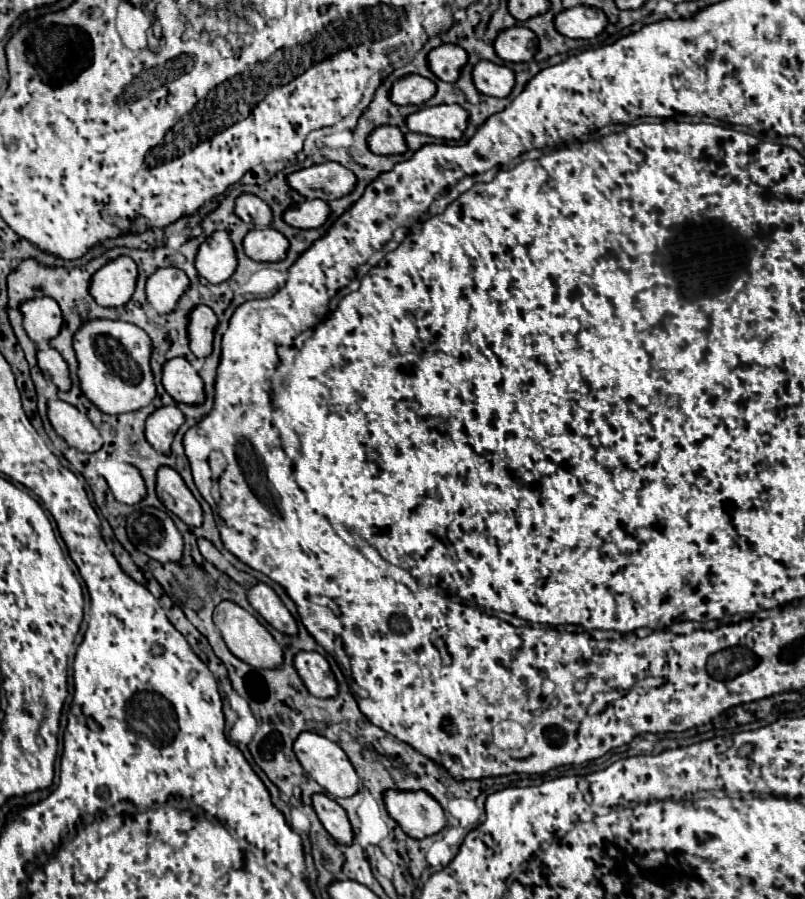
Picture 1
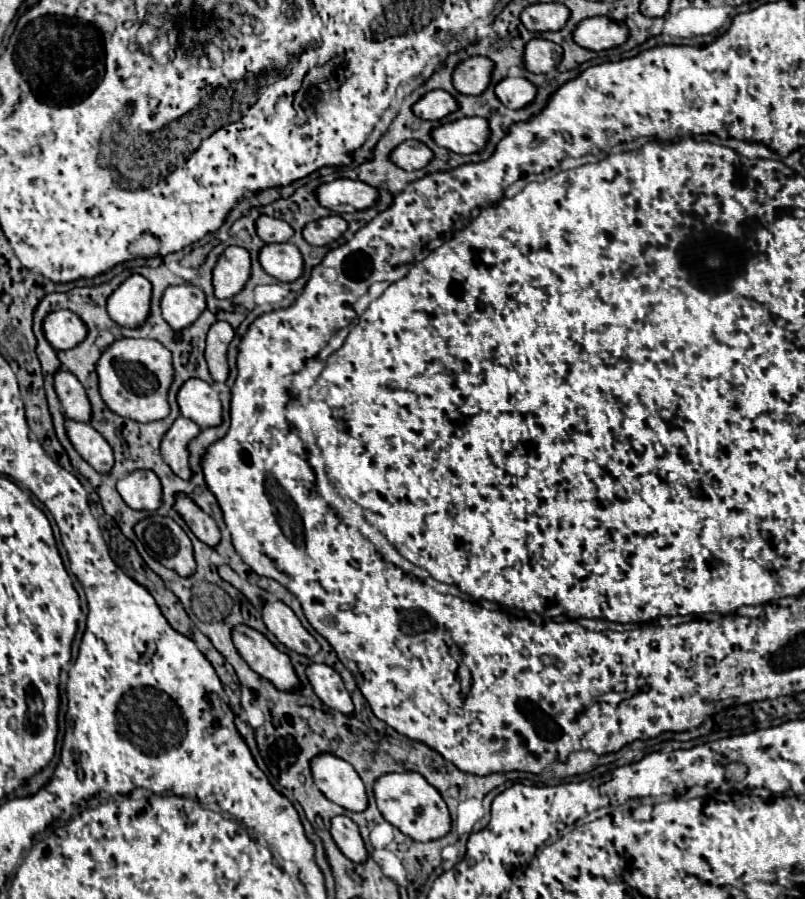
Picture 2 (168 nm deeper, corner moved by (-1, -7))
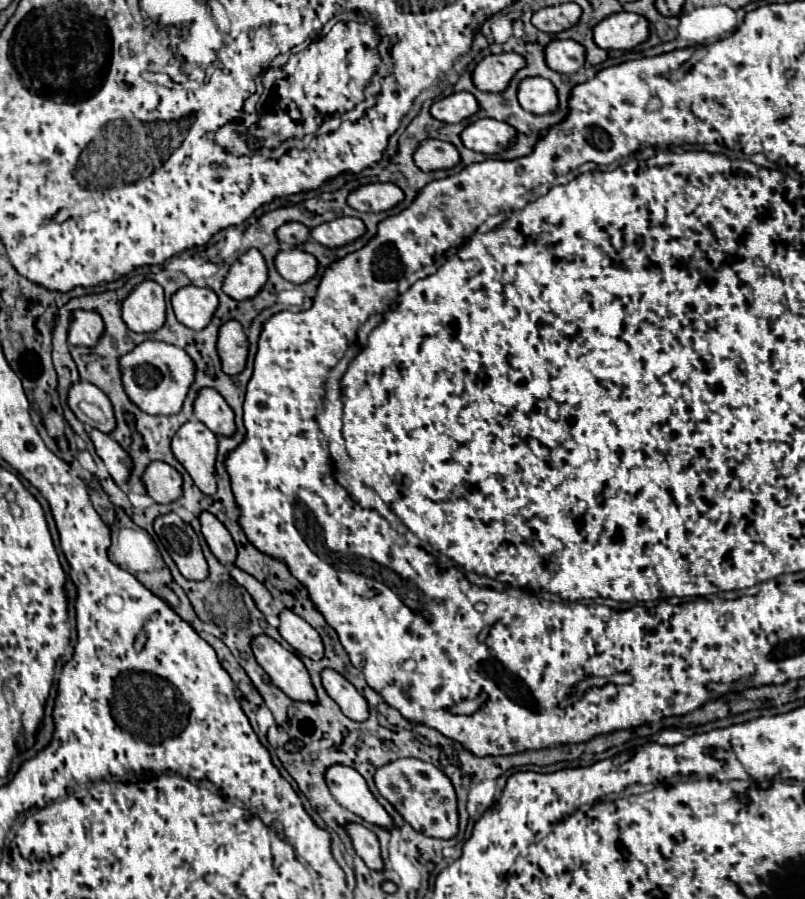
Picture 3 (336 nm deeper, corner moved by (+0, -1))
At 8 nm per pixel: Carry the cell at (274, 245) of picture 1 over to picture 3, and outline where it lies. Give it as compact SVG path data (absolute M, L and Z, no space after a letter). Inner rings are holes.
M300 248L280 250L276 256L276 268L284 280L292 284L304 284L316 276L318 260Z

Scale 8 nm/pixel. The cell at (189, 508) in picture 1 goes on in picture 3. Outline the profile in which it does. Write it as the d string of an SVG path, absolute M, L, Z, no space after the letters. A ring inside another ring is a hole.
M204 512L200 516L200 522L202 522L202 534L204 534L212 554L222 564L234 564L238 550L236 550L236 544L232 540L230 532L224 528L224 524L216 516L212 516L210 512Z

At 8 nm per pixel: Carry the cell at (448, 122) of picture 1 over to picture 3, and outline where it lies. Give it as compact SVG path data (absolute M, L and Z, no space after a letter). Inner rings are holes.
M482 118L482 120L476 120L474 124L470 124L462 132L462 142L466 148L470 148L474 152L492 156L492 154L500 154L506 148L510 148L516 142L516 134L518 132L506 122Z

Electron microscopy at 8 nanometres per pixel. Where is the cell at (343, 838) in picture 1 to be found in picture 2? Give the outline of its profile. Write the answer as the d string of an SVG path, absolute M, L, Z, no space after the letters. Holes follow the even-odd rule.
M335 816L331 820L331 836L337 844L337 848L353 862L365 862L367 850L361 840L357 824L347 816Z

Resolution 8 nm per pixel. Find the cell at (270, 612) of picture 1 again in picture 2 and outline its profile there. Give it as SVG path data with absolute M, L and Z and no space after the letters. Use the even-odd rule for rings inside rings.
M279 600L267 602L263 606L263 622L269 632L273 632L277 640L289 650L295 650L307 658L313 658L321 650L317 640L303 628L293 610Z

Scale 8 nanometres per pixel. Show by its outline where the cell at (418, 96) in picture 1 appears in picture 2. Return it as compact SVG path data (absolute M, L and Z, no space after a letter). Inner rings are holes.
M431 90L413 104L415 116L423 120L441 120L443 116L447 116L453 110L457 110L457 102L445 90Z

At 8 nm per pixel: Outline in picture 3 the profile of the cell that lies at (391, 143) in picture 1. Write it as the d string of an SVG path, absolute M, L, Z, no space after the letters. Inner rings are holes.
M424 140L414 152L414 162L424 172L450 170L460 164L460 154L454 144L442 140Z

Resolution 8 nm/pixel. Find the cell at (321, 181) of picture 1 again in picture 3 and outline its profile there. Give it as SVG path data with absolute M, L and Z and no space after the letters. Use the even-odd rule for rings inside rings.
M366 184L348 196L348 204L358 212L384 212L404 200L396 184Z

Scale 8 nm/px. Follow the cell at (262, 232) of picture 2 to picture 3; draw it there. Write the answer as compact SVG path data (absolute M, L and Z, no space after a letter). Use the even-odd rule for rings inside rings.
M288 222L276 230L276 236L280 242L286 242L290 246L302 246L310 240L310 230L300 222Z

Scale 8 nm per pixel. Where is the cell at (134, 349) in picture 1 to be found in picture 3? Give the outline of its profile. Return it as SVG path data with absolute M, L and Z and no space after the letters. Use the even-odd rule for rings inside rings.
M146 340L138 344L130 354L122 356L122 382L130 400L148 414L172 416L182 410L184 398L194 382L194 360L182 350L166 342Z

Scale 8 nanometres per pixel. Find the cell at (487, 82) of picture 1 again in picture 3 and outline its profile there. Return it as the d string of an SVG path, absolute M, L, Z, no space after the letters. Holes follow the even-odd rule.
M526 78L518 88L520 106L532 114L552 114L558 110L558 90L546 78Z

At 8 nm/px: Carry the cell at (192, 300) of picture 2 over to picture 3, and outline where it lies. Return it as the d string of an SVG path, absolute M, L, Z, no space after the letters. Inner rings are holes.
M186 286L172 296L172 306L176 318L184 326L192 330L204 330L210 324L214 310L218 308L218 296L210 288Z

